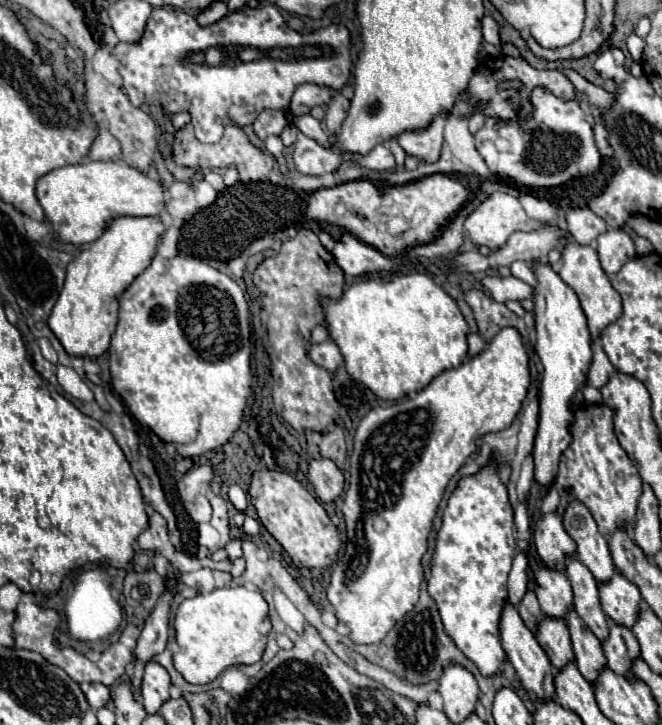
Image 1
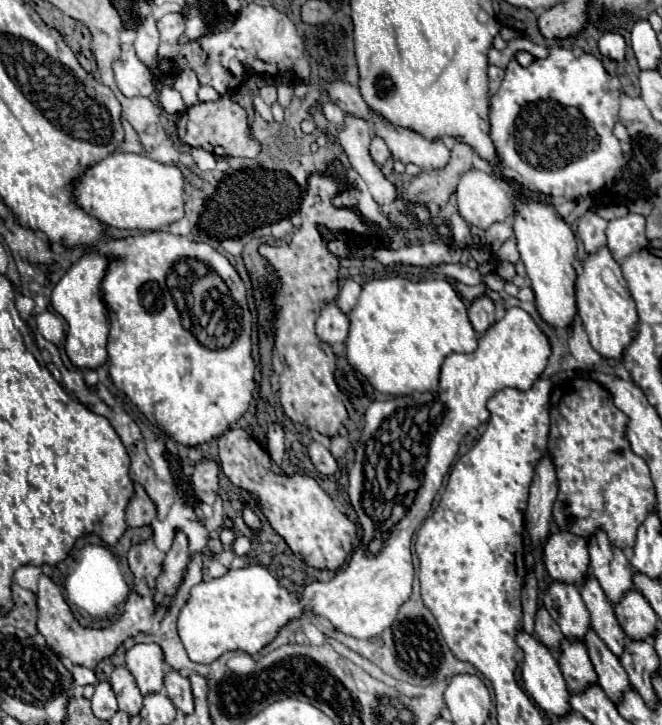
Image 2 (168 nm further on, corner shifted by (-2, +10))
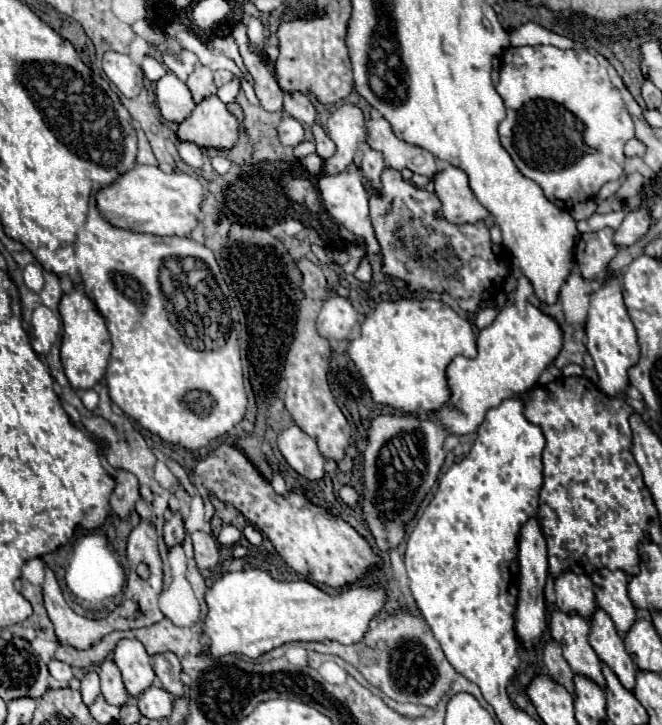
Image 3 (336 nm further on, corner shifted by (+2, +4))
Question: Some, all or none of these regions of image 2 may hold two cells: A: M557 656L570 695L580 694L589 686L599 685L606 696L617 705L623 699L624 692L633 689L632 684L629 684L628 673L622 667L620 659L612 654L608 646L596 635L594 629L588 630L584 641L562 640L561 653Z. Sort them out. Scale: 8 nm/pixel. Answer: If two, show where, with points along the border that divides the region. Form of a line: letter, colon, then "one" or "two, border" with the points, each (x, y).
A: two, border (583, 641), (591, 663), (599, 684)

